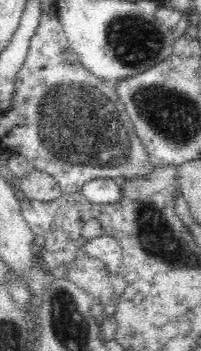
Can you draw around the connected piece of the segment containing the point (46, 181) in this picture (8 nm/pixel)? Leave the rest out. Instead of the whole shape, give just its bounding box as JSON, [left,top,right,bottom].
[18,168,62,202]

